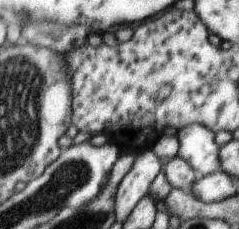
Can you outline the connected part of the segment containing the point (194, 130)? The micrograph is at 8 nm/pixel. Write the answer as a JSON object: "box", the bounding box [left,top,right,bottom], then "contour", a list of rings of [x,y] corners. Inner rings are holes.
{"box":[175,123,221,177],"contour":[[[197,123],[176,131],[175,138],[178,138],[176,156],[186,160],[197,177],[221,170],[219,149],[213,141],[214,131]]]}

